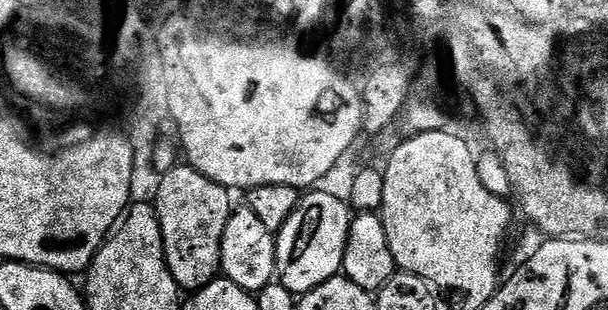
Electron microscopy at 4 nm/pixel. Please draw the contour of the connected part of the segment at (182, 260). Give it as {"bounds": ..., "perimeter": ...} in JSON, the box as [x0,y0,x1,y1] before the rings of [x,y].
{"bounds":[154,163,234,290],"perimeter":[[[187,163],[177,164],[171,172],[161,176],[154,208],[160,217],[164,258],[170,267],[170,275],[174,275],[181,290],[205,289],[217,280],[222,269],[220,244],[226,223],[234,212],[232,197],[233,194],[224,186],[214,183]]]}

